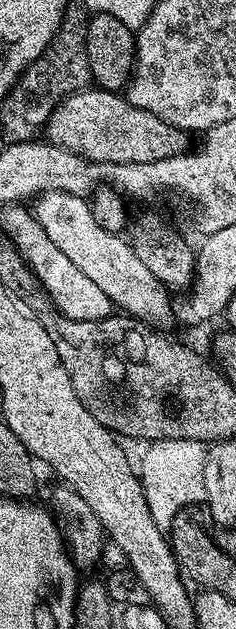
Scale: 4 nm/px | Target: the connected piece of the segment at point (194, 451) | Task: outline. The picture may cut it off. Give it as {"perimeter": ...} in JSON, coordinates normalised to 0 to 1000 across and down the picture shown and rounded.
{"perimeter":[[[695,700],[691,703],[644,703],[619,714],[623,717],[606,722],[606,747],[597,741],[606,781],[623,790],[631,811],[648,814],[648,824],[665,827],[674,836],[708,839],[750,820],[750,814],[767,814],[792,804],[843,804],[873,800],[869,731],[881,711],[835,700]]]}

